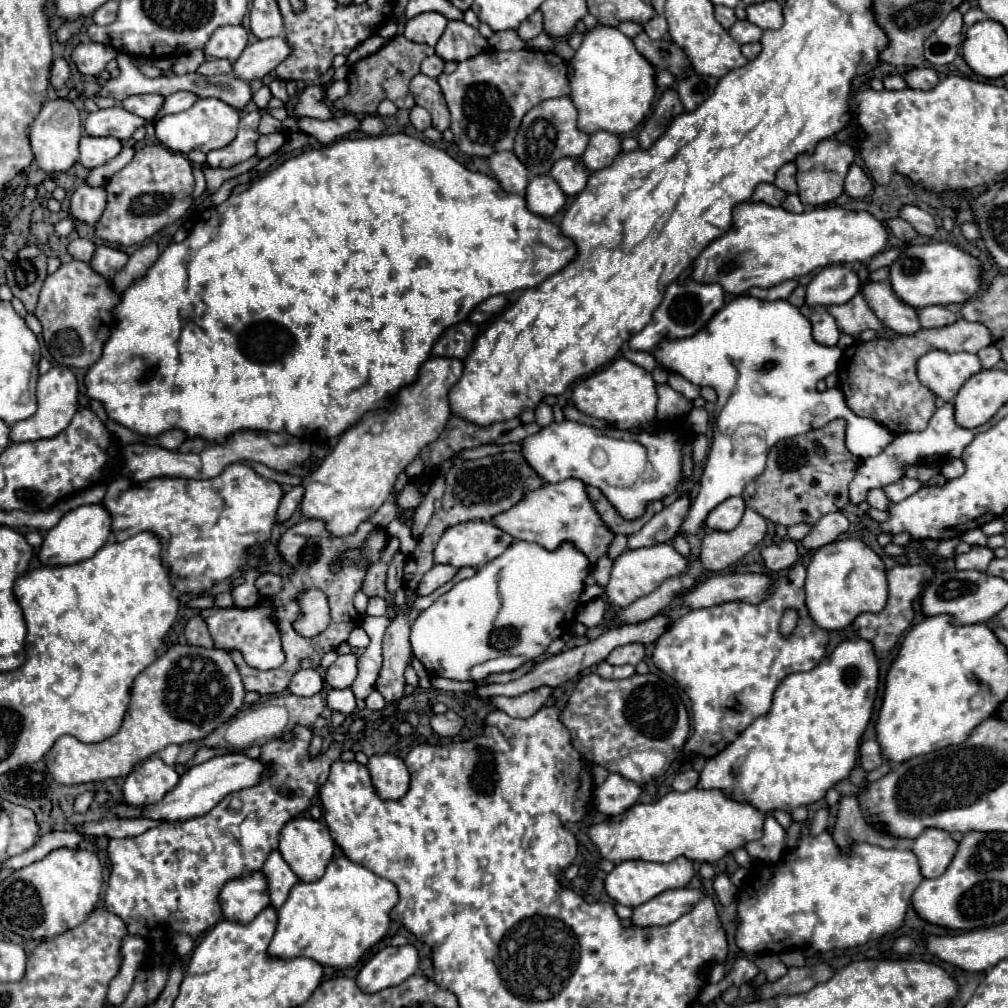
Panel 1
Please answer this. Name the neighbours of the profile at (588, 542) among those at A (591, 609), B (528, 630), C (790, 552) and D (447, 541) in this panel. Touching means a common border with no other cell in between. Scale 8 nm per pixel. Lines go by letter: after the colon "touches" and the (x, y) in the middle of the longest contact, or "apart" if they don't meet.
A: apart
B: touches (558, 547)
C: apart
D: touches (503, 529)

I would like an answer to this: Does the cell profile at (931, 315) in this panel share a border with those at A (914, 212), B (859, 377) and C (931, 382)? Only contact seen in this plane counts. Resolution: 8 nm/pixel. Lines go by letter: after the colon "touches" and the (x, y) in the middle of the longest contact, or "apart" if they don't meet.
A: apart
B: touches (939, 326)
C: apart

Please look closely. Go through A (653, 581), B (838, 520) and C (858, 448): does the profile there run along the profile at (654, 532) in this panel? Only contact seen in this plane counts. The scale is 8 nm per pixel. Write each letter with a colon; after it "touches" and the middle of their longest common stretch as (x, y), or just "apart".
A: touches (650, 545)
B: apart
C: touches (683, 520)

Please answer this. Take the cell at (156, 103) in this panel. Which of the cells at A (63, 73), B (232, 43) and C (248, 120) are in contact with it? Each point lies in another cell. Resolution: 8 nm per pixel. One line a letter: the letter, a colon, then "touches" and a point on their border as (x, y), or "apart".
A: apart
B: apart
C: apart

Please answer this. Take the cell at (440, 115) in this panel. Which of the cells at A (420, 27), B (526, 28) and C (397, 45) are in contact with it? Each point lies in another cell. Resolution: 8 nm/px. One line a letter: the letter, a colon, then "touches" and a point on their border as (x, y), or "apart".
A: apart
B: apart
C: touches (409, 88)

